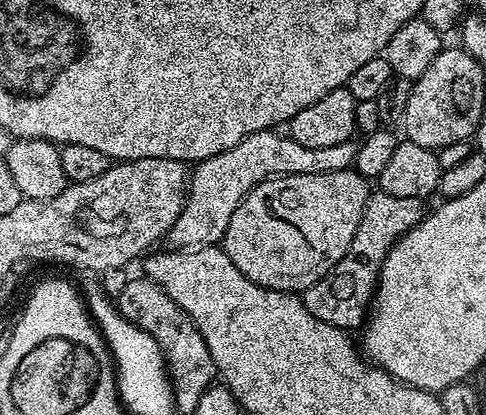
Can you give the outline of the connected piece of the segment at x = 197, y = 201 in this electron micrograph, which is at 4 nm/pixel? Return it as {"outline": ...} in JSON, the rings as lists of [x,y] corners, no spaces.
{"outline":[[[268,130],[257,134],[249,134],[249,138],[237,142],[237,146],[233,146],[229,150],[221,150],[221,154],[213,154],[213,158],[205,158],[194,165],[195,170],[193,168],[189,176],[184,208],[180,212],[180,217],[177,218],[172,228],[165,235],[166,243],[171,243],[168,245],[172,249],[205,248],[218,245],[229,226],[229,218],[233,218],[233,210],[237,210],[237,206],[241,206],[243,199],[261,182],[274,180],[276,176],[321,174],[333,170],[345,170],[354,165],[355,149],[357,147],[354,139],[341,142],[337,146],[310,148],[309,146],[301,146],[301,142],[294,140],[291,135],[283,133],[282,136],[281,133],[282,131],[279,130]]]}

